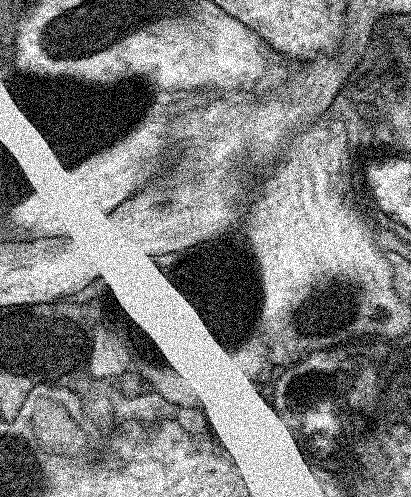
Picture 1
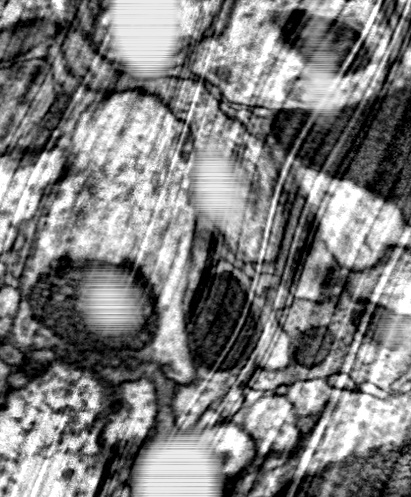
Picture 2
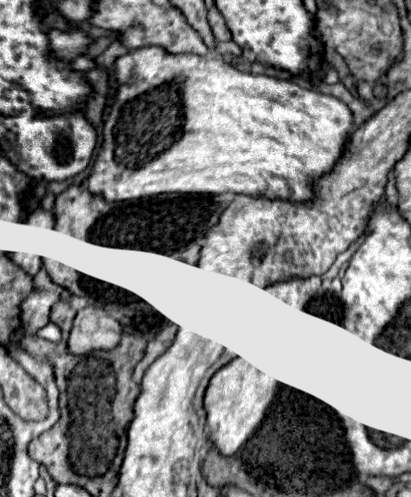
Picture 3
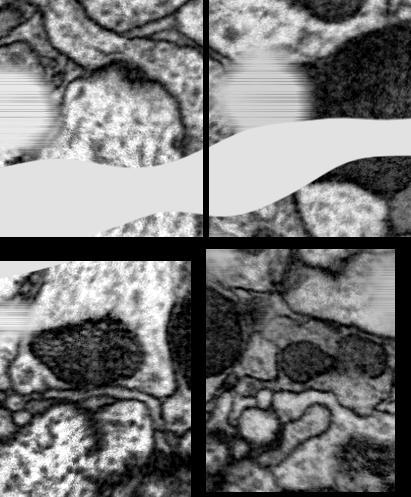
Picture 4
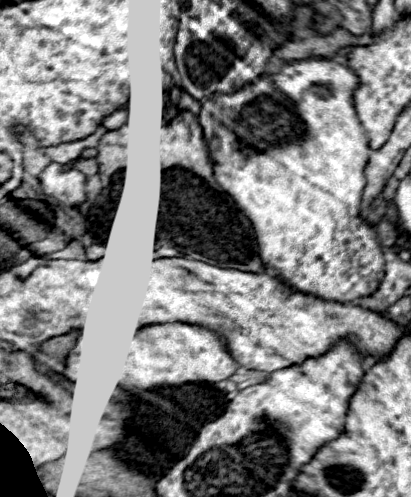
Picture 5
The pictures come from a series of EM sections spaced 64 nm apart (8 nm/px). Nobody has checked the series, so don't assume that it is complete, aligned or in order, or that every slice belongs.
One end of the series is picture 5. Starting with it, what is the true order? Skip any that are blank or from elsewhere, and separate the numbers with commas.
5, 1, 3, 4, 2

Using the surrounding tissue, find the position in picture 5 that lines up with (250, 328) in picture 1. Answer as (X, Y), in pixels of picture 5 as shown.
(197, 173)

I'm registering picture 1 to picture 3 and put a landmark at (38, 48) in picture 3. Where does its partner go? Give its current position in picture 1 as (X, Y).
(410, 401)

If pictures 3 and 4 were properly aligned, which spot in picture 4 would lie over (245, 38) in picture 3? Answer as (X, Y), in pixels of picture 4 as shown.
(9, 284)

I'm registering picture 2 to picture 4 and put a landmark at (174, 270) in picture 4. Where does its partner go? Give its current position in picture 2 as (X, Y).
(187, 225)

